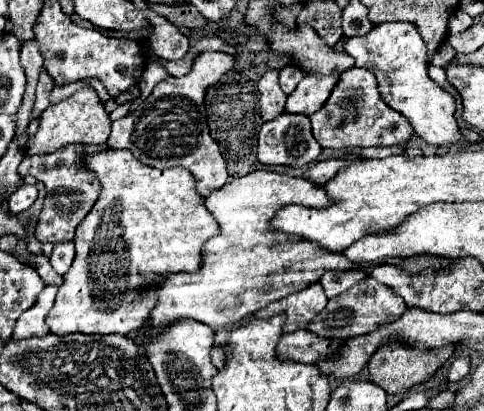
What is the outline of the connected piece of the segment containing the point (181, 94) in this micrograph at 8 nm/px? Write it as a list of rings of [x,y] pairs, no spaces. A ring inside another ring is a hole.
[[[203,52],[195,58],[193,70],[181,78],[169,76],[159,82],[153,92],[139,104],[139,108],[113,122],[111,134],[107,138],[109,148],[127,148],[139,162],[153,168],[173,168],[183,166],[191,170],[197,192],[207,196],[211,190],[221,188],[229,174],[225,158],[209,134],[207,112],[205,112],[205,92],[211,84],[219,82],[223,74],[233,68],[233,56],[223,52]]]

